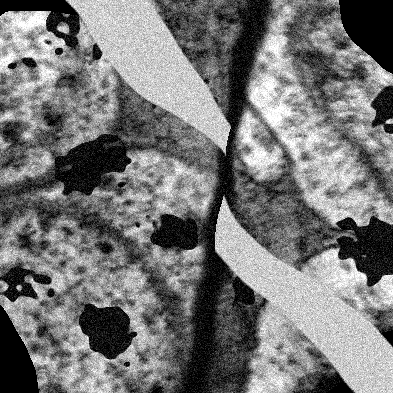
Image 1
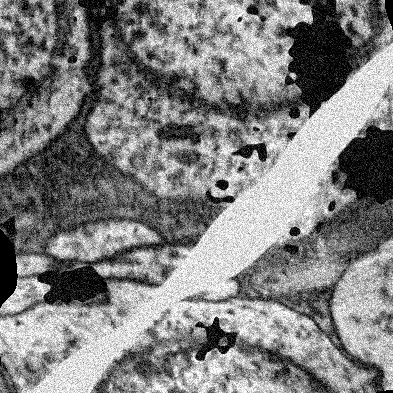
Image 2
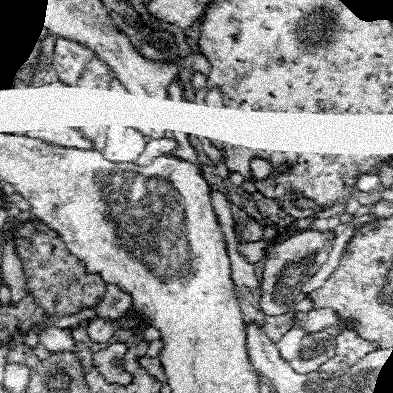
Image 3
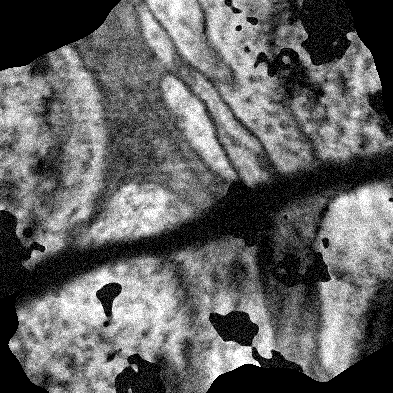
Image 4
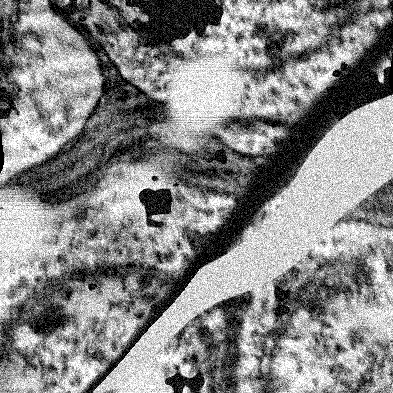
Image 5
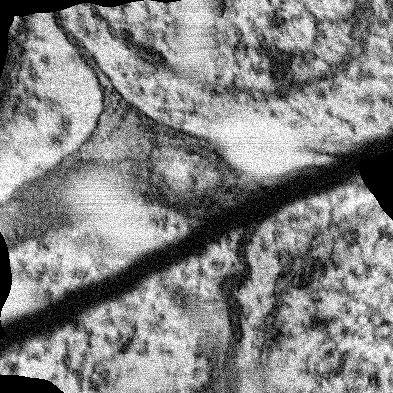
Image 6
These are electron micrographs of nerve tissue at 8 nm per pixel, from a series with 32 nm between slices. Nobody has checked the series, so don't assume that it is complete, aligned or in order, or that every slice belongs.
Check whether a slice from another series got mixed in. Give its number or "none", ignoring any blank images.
3

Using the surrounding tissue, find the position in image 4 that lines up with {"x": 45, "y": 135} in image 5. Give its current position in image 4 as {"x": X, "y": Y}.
{"x": 339, "y": 283}

